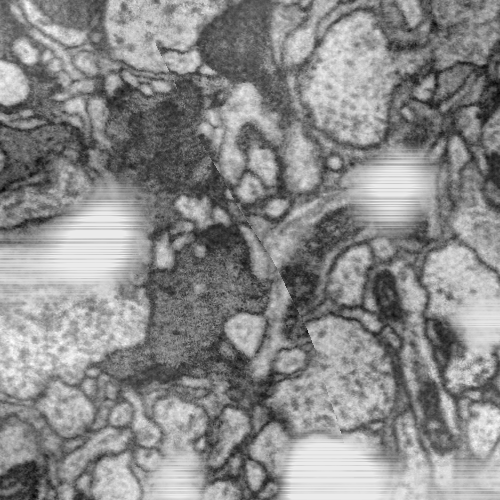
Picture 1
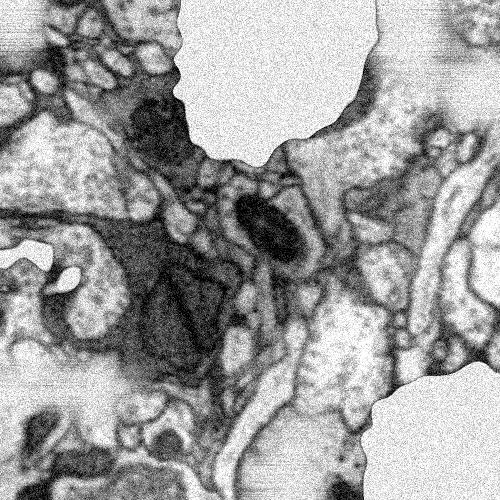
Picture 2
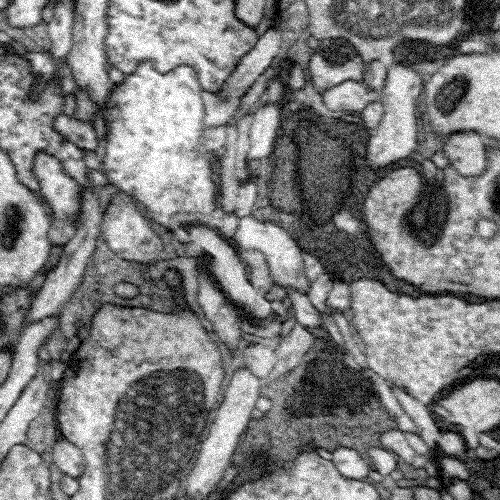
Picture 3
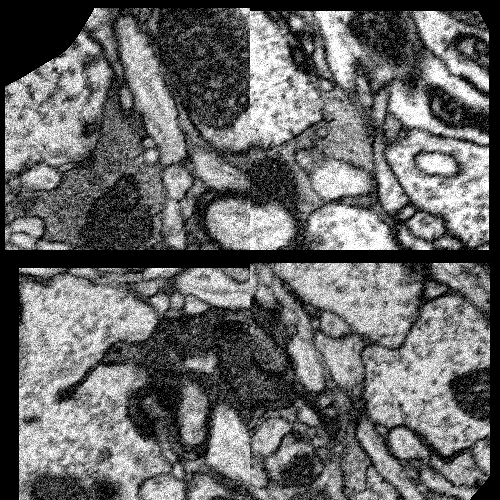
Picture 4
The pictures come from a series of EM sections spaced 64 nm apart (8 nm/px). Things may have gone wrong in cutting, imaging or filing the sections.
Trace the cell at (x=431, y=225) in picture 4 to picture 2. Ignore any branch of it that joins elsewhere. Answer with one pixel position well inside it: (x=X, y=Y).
(x=402, y=339)

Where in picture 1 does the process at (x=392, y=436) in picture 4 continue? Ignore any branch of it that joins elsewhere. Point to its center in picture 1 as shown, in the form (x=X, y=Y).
(x=270, y=446)

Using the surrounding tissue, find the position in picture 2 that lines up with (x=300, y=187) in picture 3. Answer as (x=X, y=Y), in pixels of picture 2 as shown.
(x=191, y=309)

